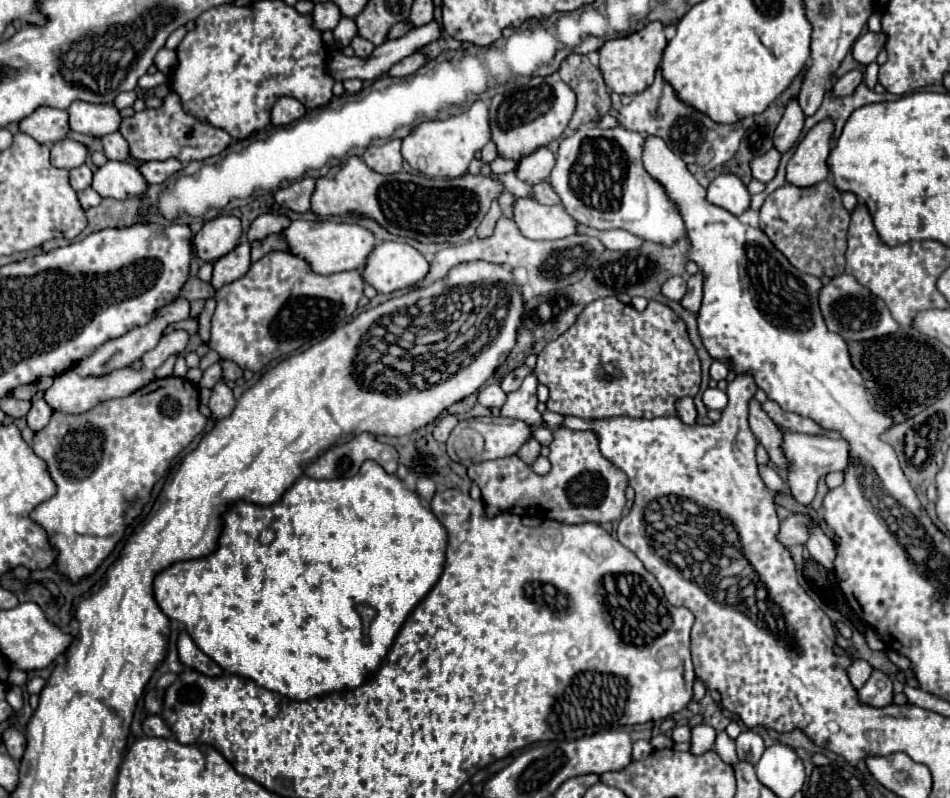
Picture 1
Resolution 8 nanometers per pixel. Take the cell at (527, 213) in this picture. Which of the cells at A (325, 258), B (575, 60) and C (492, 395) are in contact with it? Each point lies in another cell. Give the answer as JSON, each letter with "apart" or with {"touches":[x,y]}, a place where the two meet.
{"A":"apart","B":"apart","C":"apart"}

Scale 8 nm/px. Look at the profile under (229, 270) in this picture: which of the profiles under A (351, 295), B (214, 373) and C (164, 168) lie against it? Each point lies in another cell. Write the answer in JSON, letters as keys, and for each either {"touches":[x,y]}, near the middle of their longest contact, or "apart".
{"A":{"touches":[236,279]},"B":"apart","C":"apart"}

